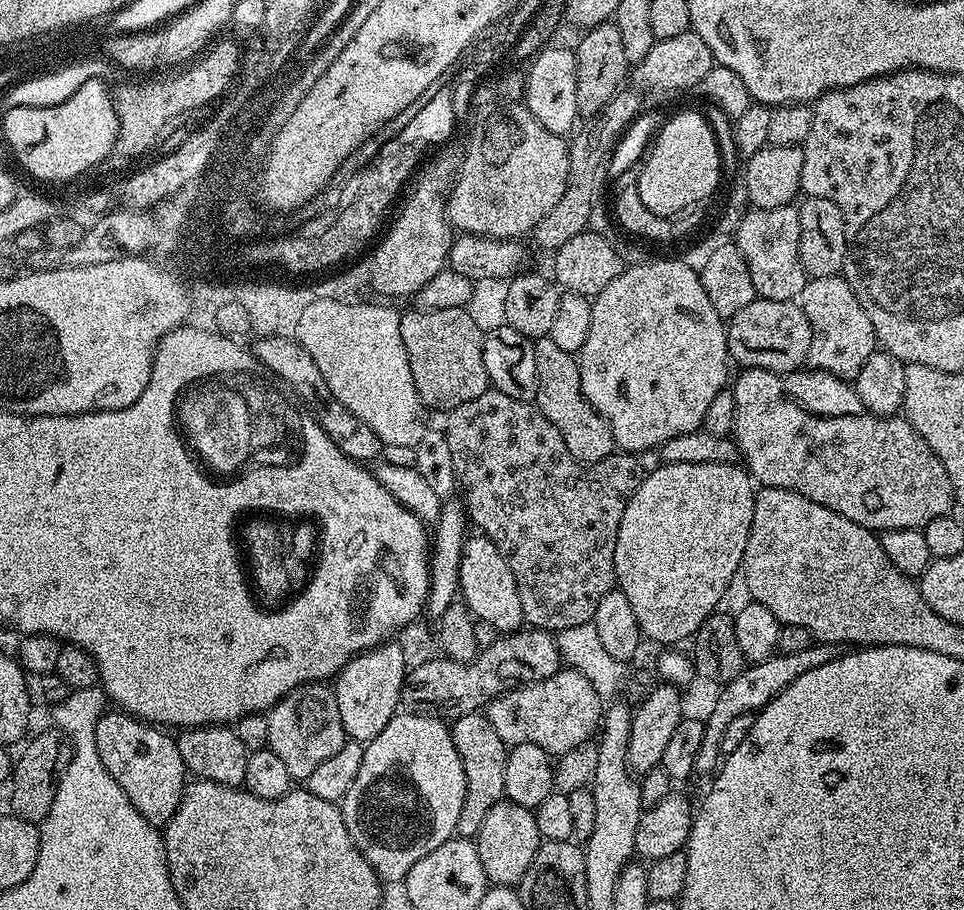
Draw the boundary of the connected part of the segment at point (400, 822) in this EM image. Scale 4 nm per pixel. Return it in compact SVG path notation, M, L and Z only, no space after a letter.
M416 710L404 711L393 716L390 722L386 722L382 734L378 734L373 740L364 744L362 767L358 769L358 778L354 778L354 786L350 786L350 790L346 790L342 801L346 830L350 834L354 846L368 859L370 866L384 882L388 882L388 880L403 881L410 866L414 866L414 862L418 862L418 858L426 858L426 854L430 854L430 850L438 850L438 846L442 846L442 842L451 840L457 835L458 814L462 814L462 806L466 798L466 774L462 770L462 758L458 758L458 750L454 746L451 727L435 714L421 714Z

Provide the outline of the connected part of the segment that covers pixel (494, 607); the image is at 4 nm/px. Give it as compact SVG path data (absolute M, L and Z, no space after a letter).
M472 534L467 537L462 550L459 599L463 601L468 611L479 623L495 628L497 633L519 632L525 627L526 621L522 614L522 598L518 598L518 582L514 582L514 570L510 570L510 562L506 562L502 550L498 550L498 546L494 546L494 542L490 542L488 536L475 535Z

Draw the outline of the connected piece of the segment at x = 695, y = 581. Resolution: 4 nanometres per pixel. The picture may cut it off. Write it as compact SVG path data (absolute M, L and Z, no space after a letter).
M661 463L645 475L638 490L630 498L626 506L626 514L622 514L622 522L618 526L618 542L614 546L614 570L618 591L626 594L630 607L634 610L634 618L638 618L638 626L645 637L648 636L658 646L676 646L679 640L695 637L697 630L706 622L706 618L721 607L720 599L728 592L732 579L737 579L744 562L746 542L750 538L750 526L754 518L754 502L757 489L754 481L743 467L736 464L665 464Z

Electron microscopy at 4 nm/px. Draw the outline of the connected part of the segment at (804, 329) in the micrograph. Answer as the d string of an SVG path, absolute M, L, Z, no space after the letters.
M757 298L738 310L726 324L728 334L728 354L733 361L740 363L741 369L757 368L758 370L770 370L771 372L798 372L808 364L810 354L810 338L812 327L806 318L806 314L800 309L799 303L790 300L761 300Z

